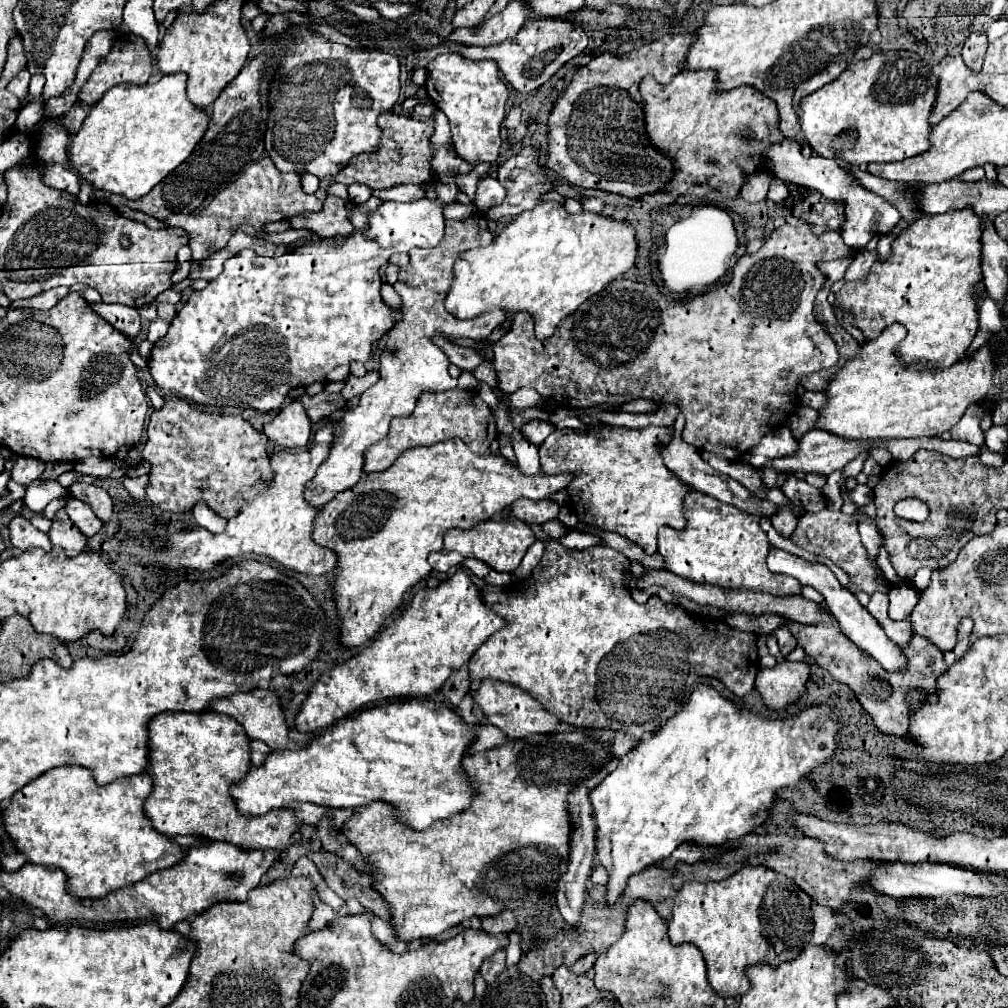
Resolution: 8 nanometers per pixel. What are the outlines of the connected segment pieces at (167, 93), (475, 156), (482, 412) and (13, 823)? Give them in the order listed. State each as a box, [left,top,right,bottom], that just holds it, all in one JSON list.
[[69,73,211,199],[427,53,509,165],[365,389,497,473],[3,767,189,899]]

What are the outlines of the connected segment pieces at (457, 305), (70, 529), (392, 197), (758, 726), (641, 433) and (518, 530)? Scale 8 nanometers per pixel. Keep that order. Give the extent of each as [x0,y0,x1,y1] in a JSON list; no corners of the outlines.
[[445,201,637,339],[49,511,87,557],[373,185,425,203],[591,685,841,903],[539,425,691,553],[445,517,537,573]]

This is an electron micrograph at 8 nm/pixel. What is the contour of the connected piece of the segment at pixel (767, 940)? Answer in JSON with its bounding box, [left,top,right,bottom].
[669,865,813,999]

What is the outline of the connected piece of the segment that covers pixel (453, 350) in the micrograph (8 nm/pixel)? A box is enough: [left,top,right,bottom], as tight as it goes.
[441,343,493,371]

